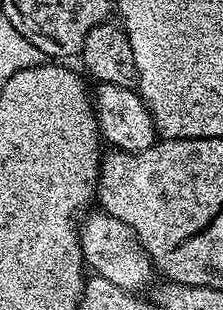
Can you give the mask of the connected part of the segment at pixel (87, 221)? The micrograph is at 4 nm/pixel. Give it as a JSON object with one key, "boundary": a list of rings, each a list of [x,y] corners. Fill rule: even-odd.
{"boundary":[[[95,208],[84,213],[78,228],[84,263],[90,269],[92,266],[95,269],[92,271],[98,277],[117,284],[117,288],[132,292],[142,291],[142,286],[149,285],[151,277],[156,277],[157,271],[151,265],[151,259],[141,248],[133,230],[121,220],[109,216],[102,208]]]}

